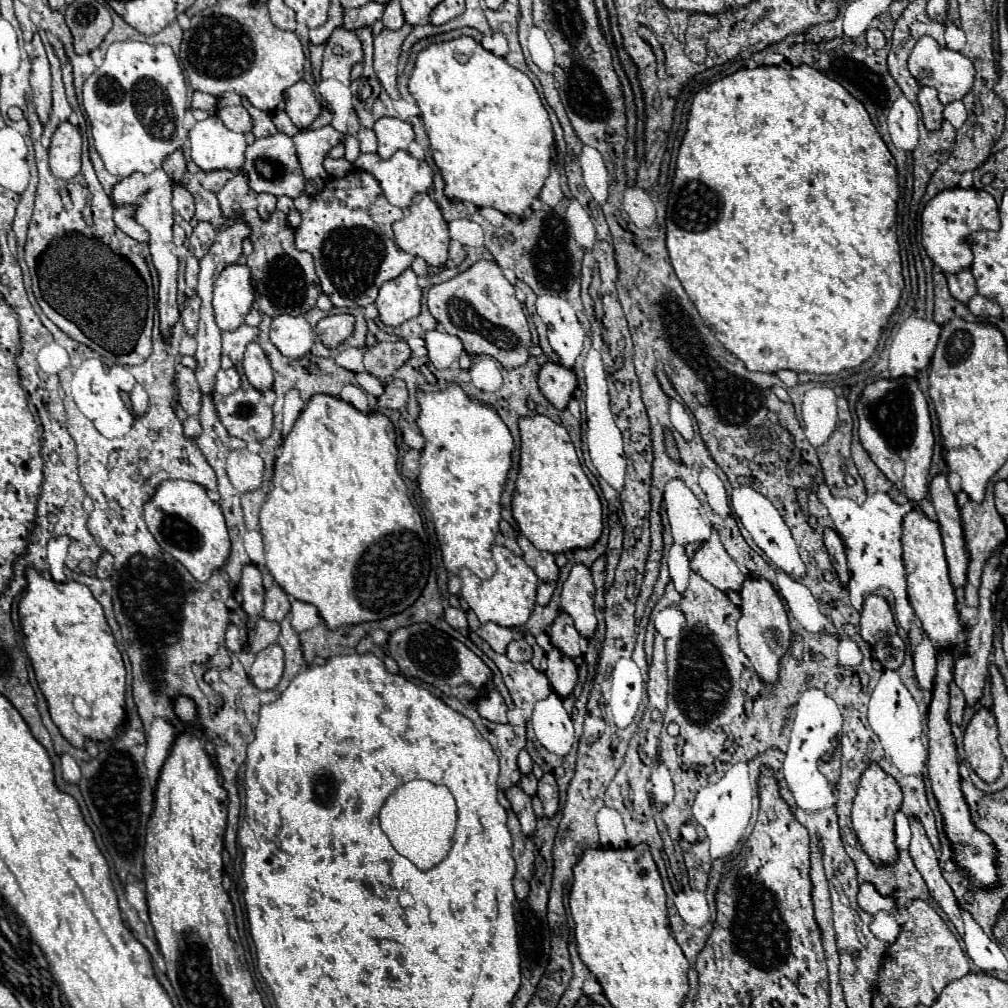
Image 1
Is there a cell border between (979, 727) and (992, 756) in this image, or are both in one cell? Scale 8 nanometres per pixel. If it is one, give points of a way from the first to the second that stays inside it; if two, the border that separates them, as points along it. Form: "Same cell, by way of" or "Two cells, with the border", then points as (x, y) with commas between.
Same cell, by way of (985, 742)

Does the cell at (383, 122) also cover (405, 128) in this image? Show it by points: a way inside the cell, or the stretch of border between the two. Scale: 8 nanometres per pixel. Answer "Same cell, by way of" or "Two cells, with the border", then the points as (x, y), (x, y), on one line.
Same cell, by way of (394, 124)

